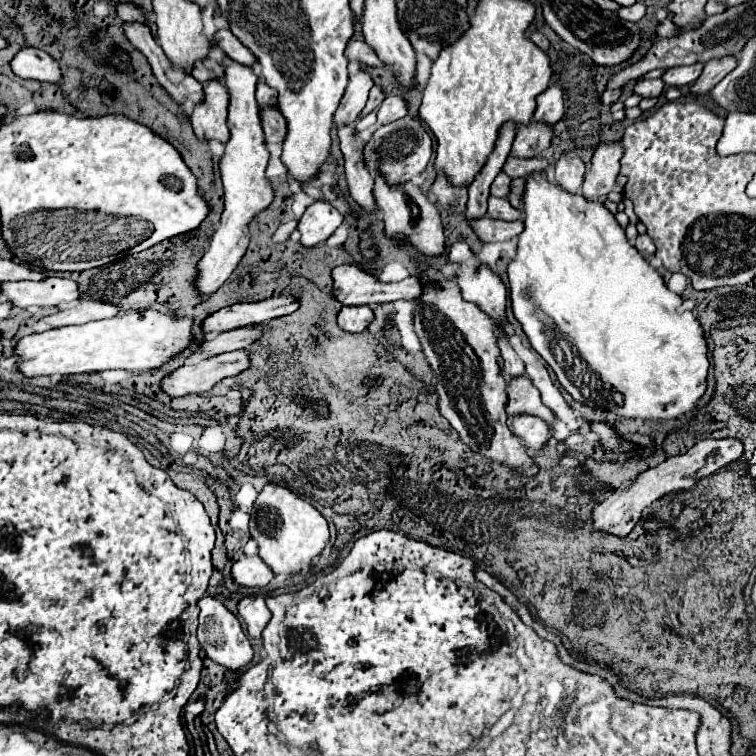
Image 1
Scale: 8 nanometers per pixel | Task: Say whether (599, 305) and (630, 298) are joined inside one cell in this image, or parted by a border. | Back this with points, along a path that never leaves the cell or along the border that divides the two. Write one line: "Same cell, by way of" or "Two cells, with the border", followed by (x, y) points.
Same cell, by way of (617, 310)

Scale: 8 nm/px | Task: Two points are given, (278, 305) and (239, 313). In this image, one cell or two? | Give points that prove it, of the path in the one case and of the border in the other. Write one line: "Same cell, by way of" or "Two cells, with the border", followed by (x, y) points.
Same cell, by way of (258, 310)

